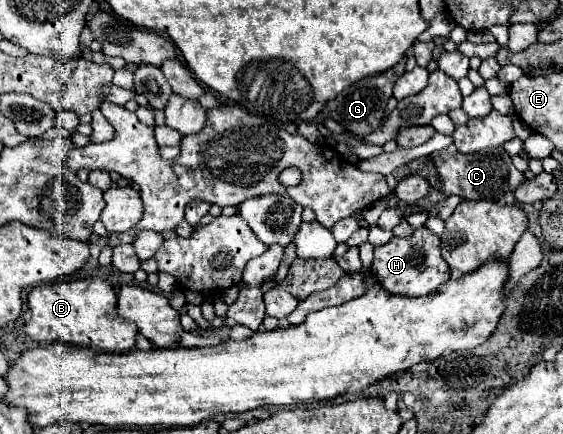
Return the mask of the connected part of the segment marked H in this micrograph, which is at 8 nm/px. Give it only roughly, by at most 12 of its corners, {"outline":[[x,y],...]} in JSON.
{"outline":[[426,226],[374,250],[372,274],[396,296],[450,280]]}

